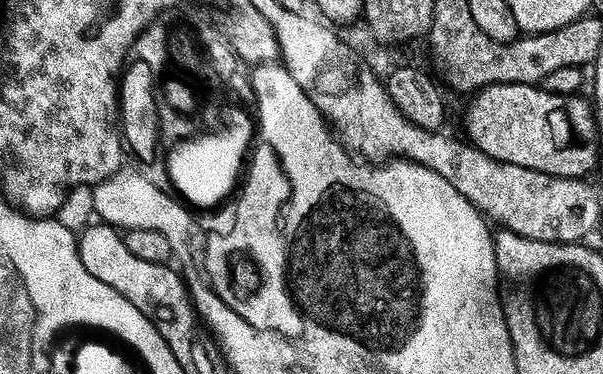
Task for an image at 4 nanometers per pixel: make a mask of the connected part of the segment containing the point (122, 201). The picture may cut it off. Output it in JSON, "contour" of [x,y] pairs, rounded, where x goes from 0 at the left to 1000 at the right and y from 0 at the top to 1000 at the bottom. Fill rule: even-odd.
{"contour":[[[197,455],[191,468],[179,471],[169,492],[153,495],[159,586],[184,599],[196,615],[216,610],[222,623],[231,615],[264,618],[282,647],[285,676],[299,660],[307,663],[315,559],[305,543],[280,545],[279,519],[264,495],[252,492],[244,473],[232,471],[227,460],[207,457]]]}

